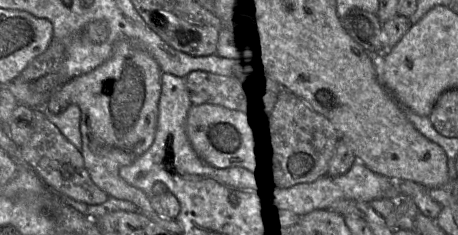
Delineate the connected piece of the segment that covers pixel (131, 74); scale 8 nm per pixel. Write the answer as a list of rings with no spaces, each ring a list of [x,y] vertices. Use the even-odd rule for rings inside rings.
[[[120,41],[105,63],[64,83],[51,93],[49,99],[66,101],[80,108],[81,154],[93,183],[108,197],[135,204],[139,212],[149,218],[156,214],[150,197],[123,180],[119,170],[137,160],[153,144],[162,74],[158,62],[145,49],[129,41]]]

